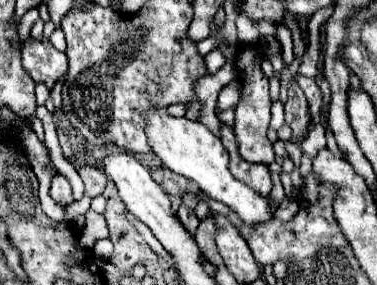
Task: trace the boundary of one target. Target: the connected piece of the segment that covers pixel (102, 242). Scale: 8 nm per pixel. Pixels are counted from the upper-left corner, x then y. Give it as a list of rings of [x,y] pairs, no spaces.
[[[99,239],[95,243],[93,251],[103,260],[107,260],[113,252],[113,244],[109,239]]]

